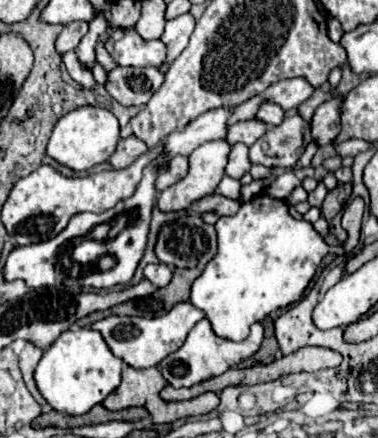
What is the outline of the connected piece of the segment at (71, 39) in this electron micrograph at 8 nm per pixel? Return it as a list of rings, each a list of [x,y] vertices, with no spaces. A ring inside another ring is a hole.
[[[73,22],[73,24],[67,24],[63,28],[63,32],[59,34],[57,38],[57,52],[59,54],[65,54],[69,50],[75,50],[77,44],[81,42],[81,38],[87,34],[87,22]]]

